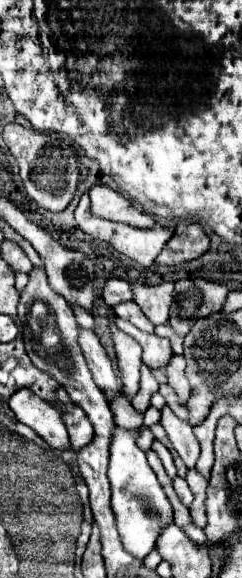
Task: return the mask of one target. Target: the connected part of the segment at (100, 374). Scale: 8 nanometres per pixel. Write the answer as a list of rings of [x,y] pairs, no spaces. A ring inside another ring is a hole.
[[[80,330],[80,344],[82,344],[82,352],[86,356],[88,368],[94,376],[94,382],[98,384],[98,388],[102,390],[102,394],[106,396],[108,402],[112,402],[118,396],[118,378],[112,370],[112,364],[98,340],[98,336],[90,330]]]

